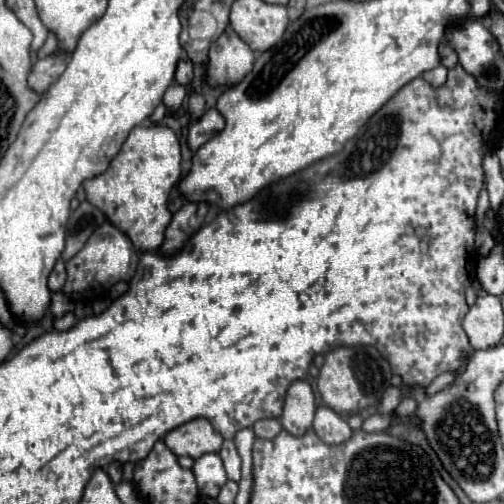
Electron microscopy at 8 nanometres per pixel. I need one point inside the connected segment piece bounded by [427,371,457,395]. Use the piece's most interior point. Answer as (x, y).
(447, 378)

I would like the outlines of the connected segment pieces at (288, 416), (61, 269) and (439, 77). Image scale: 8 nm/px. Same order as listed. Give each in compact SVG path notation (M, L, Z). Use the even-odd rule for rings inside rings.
M299 379L293 381L285 395L285 407L283 407L283 419L281 425L291 435L303 435L313 423L315 417L315 395L307 381Z
M59 259L49 275L49 289L59 291L63 287L63 283L65 283L65 263L63 263L63 259Z
M439 65L439 67L435 67L433 71L427 71L427 75L423 75L423 79L425 79L427 83L431 83L433 89L439 89L439 87L443 87L445 81L447 81L447 67L445 67L445 65Z

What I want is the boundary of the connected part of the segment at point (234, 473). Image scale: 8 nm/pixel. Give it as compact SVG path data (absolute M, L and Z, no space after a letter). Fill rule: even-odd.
M225 441L223 447L221 447L221 451L219 451L219 455L221 455L223 463L225 463L227 477L231 481L239 483L239 479L241 479L241 457L239 457L239 453L235 449L235 443L233 441Z

